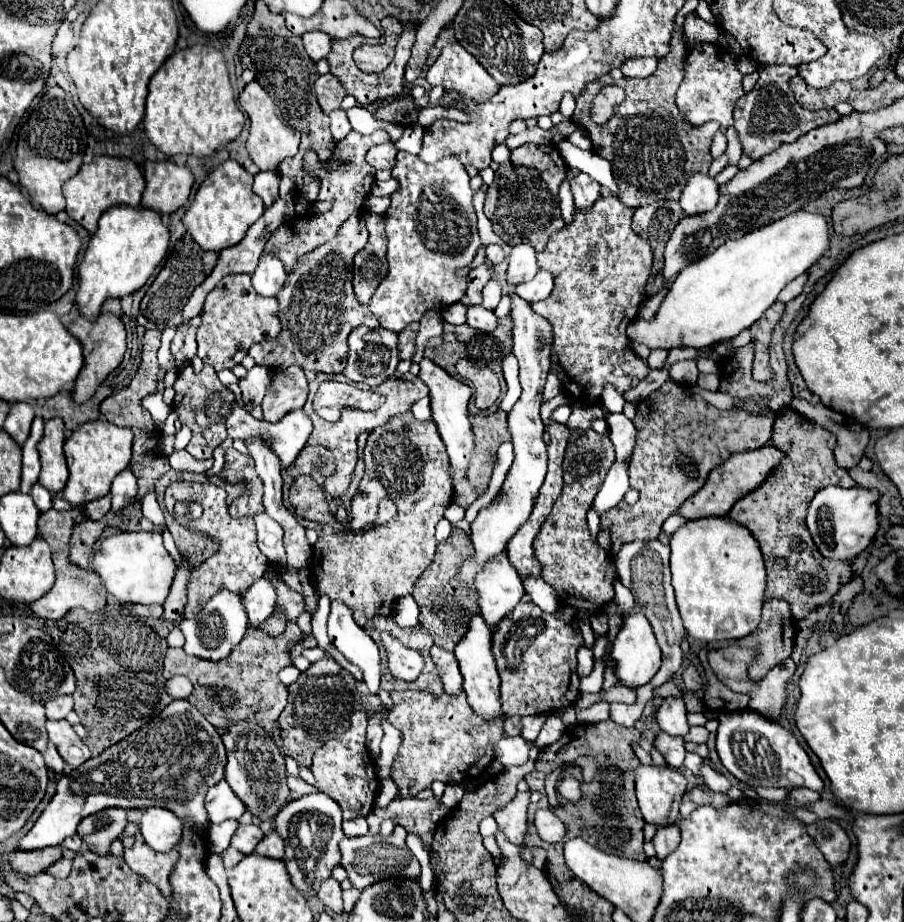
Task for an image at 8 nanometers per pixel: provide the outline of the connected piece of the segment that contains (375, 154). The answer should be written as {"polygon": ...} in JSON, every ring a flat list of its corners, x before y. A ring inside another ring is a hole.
{"polygon":[[385,142,385,144,379,144,379,146,373,146,369,152,367,152,367,162,373,166,373,168,393,168,395,166,395,156,397,156,397,148,393,142]]}

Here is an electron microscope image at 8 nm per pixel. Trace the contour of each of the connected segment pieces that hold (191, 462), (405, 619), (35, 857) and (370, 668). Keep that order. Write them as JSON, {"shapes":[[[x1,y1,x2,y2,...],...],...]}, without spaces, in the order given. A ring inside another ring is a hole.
{"shapes":[[[177,450,169,456,169,464,173,470,191,470,191,472,206,472,213,465,213,459,197,460,187,450]],[[411,594,401,598,395,606,393,619,400,628,413,628,419,621,420,609]],[[53,846,49,850,33,850,33,852,25,852,25,850,13,850,9,854,9,862,13,866,15,872,19,874,29,874,29,876,35,876,43,870,47,870,51,864,55,864,57,860,61,860,63,854,61,854,61,846]],[[331,602,331,614,327,620,329,640,333,646,363,672,363,682,377,694,381,678,381,654,375,640,355,624,349,608,343,602]]]}

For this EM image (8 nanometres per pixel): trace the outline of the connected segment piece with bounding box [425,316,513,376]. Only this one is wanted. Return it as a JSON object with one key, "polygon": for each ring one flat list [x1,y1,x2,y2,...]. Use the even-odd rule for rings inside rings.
{"polygon":[[505,316,505,318,499,318,497,322,497,328,493,332,475,332,471,326,467,324,461,324,461,326,453,326,453,324,445,324,443,328,443,344,435,350,425,350,425,358,433,360,435,364,439,364,441,368,445,368,449,372,449,376,455,374,455,364,459,360,469,360,473,366,477,368,491,368,493,372,499,372,501,374,501,354,511,354,513,350,513,336,511,336,511,330,513,330,513,320,511,316]]}

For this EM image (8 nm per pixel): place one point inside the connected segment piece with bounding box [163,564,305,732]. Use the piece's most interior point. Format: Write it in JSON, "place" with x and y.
{"place":[259,695]}

